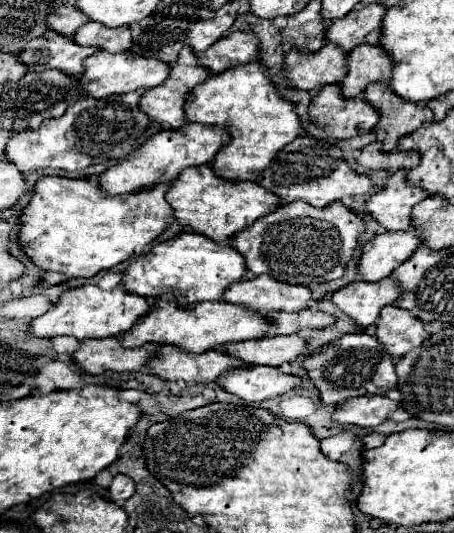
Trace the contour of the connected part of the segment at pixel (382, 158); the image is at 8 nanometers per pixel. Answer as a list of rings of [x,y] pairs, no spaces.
[[[371,142],[361,152],[357,152],[357,160],[373,170],[389,170],[395,172],[399,168],[411,170],[419,164],[417,152],[383,152],[383,142]]]

